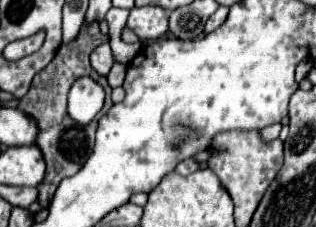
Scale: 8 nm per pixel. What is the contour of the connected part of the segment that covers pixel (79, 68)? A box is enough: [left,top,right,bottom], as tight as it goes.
[18,23,112,209]

